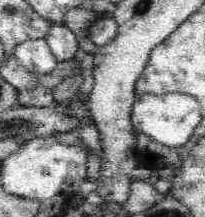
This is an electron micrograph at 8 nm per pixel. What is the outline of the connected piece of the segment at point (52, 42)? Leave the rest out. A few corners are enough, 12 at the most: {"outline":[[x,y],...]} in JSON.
{"outline":[[47,20],[45,39],[59,62],[73,60],[77,36],[62,21]]}

